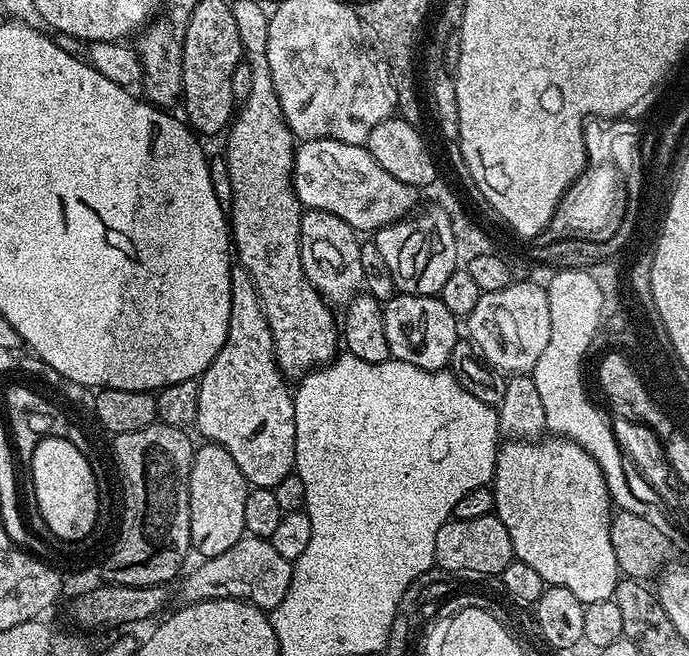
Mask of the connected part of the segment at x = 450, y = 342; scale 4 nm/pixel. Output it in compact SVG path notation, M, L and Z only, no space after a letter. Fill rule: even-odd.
M439 295L391 296L384 304L384 321L386 322L386 343L390 346L391 359L410 362L410 366L418 366L418 370L431 372L439 372L451 365L454 346L458 339L458 333L456 333L458 318L450 314L450 310L446 310Z

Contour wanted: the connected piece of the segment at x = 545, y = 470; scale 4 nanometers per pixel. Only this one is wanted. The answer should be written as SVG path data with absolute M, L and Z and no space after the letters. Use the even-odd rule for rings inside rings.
M555 434L549 435L547 438L508 440L501 443L496 454L496 472L492 476L490 487L496 503L494 515L502 522L502 526L506 526L506 534L510 534L512 554L515 559L526 562L526 566L531 566L542 577L545 585L570 590L570 594L574 594L574 598L578 598L583 604L611 600L616 584L622 579L620 567L614 558L614 546L610 546L610 526L614 515L614 505L612 495L606 486L606 478L602 474L598 462L594 462L594 458L590 458L590 454L582 445L575 444L572 440L561 438Z

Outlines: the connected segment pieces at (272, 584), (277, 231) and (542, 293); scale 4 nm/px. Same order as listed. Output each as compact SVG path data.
M245 535L230 546L223 554L207 557L192 572L181 579L180 592L185 603L206 600L245 600L250 604L270 612L286 596L293 578L293 563L278 554L269 539L261 536Z
M270 62L260 64L260 68L254 70L252 81L250 82L250 95L245 100L239 101L238 111L227 129L228 136L228 184L232 187L232 208L230 204L230 239L234 245L234 256L238 261L239 267L245 268L254 282L254 286L260 295L260 305L266 314L266 322L270 326L270 334L274 342L276 351L276 364L280 367L281 372L288 378L299 378L311 372L313 368L321 367L325 364L331 364L338 355L338 349L342 344L342 336L338 331L338 320L332 317L333 309L327 300L320 295L320 291L314 287L306 278L302 270L300 261L300 218L302 215L302 205L296 193L292 191L292 162L294 159L294 137L286 118L282 114L282 106L278 102L278 94L274 90L274 82L270 78Z
M524 280L508 284L506 290L483 293L466 324L467 339L485 362L504 374L531 373L538 358L542 358L542 350L546 350L546 342L550 342L548 290Z

